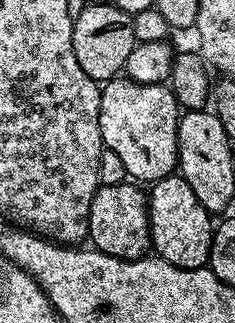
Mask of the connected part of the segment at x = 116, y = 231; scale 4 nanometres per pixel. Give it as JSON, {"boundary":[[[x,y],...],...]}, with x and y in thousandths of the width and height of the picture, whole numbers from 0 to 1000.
{"boundary":[[[591,567],[430,570],[383,625],[374,743],[387,765],[506,805],[587,805],[634,777],[630,610]]]}

